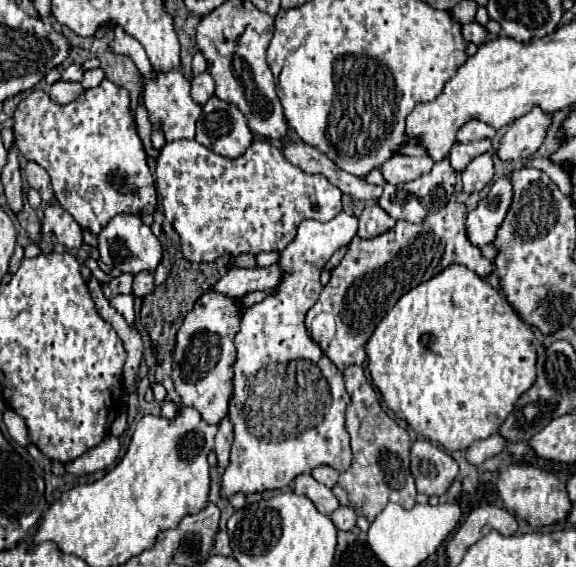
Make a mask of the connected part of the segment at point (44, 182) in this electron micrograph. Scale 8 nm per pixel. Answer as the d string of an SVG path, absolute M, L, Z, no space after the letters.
M27 162L25 166L25 176L31 188L35 188L45 202L53 202L53 188L51 188L51 178L45 168L41 168L37 162Z

